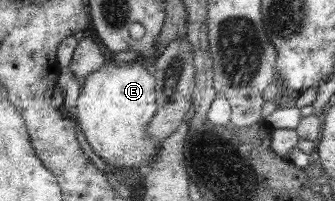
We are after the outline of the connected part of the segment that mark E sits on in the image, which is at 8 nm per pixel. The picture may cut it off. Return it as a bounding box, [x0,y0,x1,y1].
[74,62,159,171]

